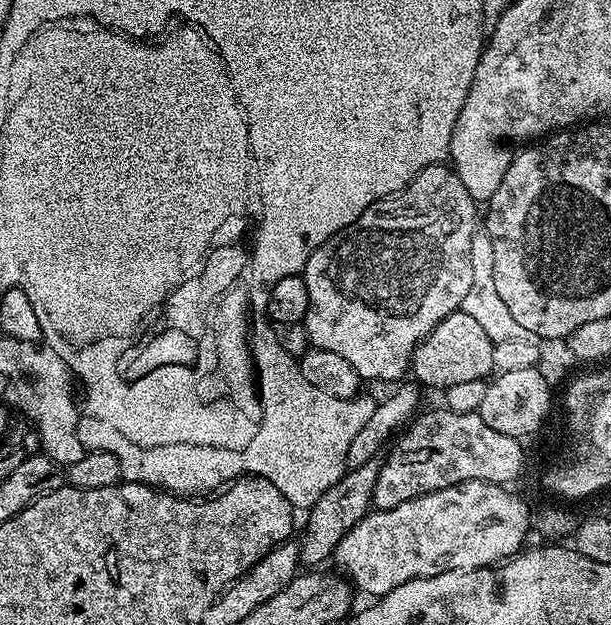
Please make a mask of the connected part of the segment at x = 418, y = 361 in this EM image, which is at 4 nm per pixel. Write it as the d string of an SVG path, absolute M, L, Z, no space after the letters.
M460 311L452 313L415 347L411 366L412 376L417 376L416 380L422 386L430 385L438 391L450 389L455 383L464 383L471 379L484 381L494 372L492 363L494 344L487 331L483 331L482 325L471 319L471 315Z

